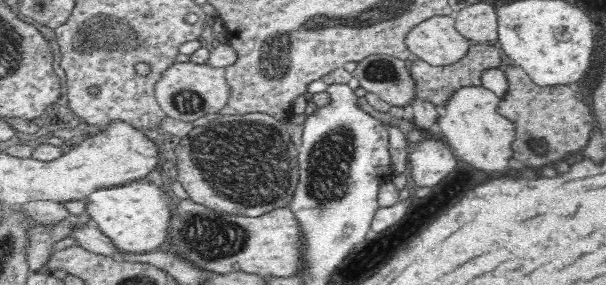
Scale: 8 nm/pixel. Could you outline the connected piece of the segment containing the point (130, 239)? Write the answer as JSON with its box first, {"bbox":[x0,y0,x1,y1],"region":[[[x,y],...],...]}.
{"bbox":[86,180,174,252],"region":[[[147,180],[133,181],[118,187],[109,187],[95,191],[88,197],[86,212],[94,220],[103,234],[106,234],[114,246],[125,252],[151,252],[161,248],[171,232],[174,194],[167,194],[157,184]]]}

